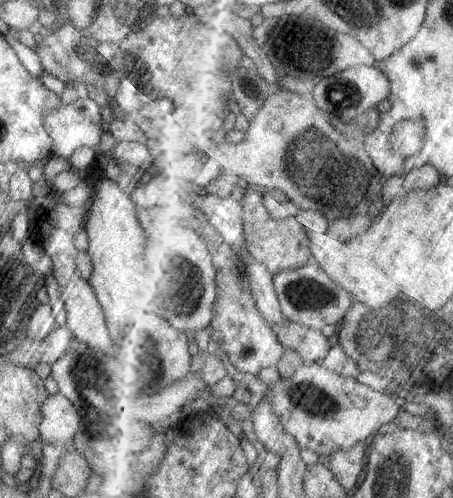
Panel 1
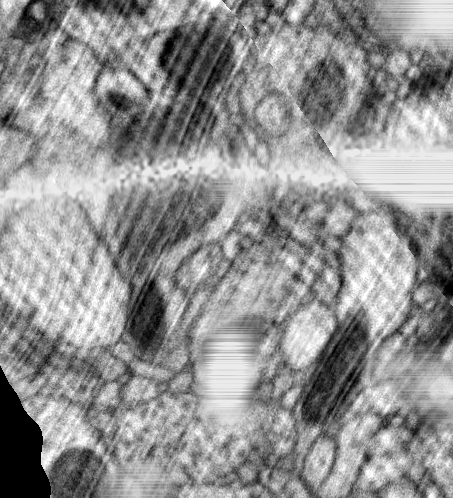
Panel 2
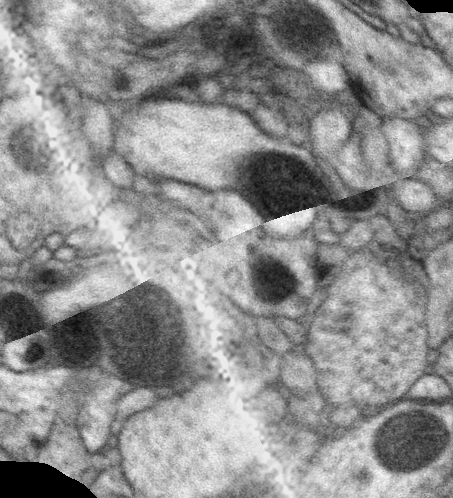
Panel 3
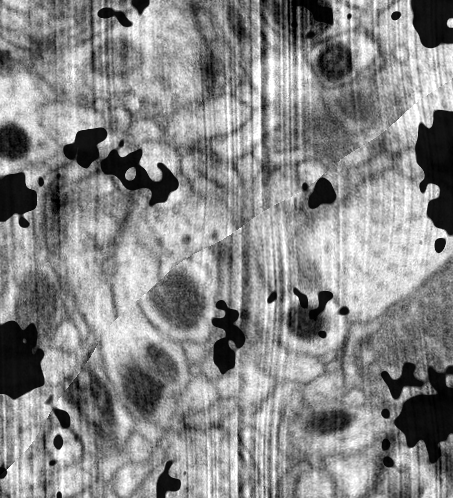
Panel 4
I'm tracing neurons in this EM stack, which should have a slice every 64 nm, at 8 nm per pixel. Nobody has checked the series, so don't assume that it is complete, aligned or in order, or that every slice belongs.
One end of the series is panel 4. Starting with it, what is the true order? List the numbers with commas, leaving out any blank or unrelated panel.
4, 1, 3, 2

